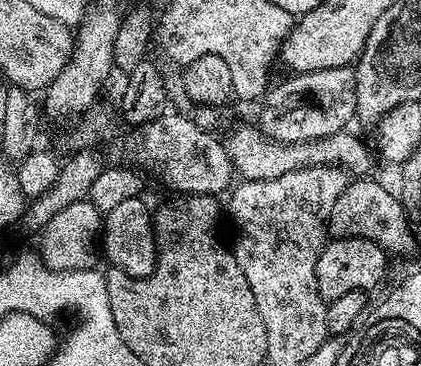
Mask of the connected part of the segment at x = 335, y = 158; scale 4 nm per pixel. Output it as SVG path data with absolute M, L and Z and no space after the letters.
M241 124L223 136L227 154L231 158L234 169L241 180L277 180L278 177L298 168L310 166L340 166L357 178L370 175L373 168L374 153L365 146L364 142L353 133L353 130L336 132L318 140L305 140L302 144L279 144L265 139L260 128Z

